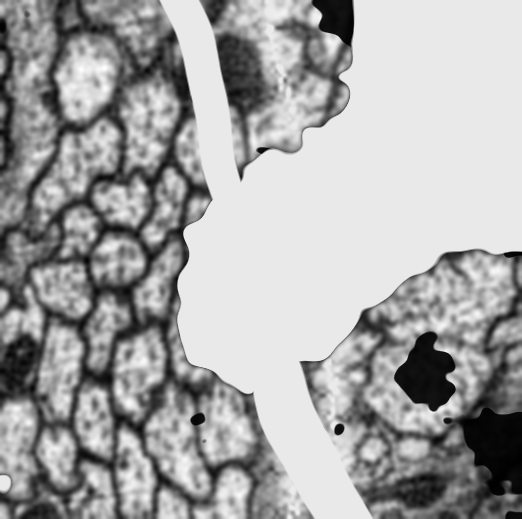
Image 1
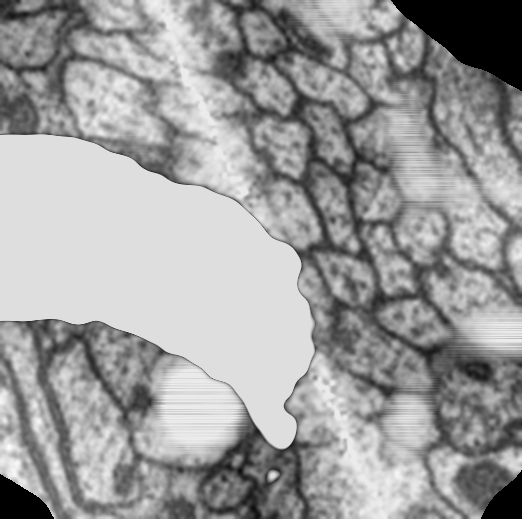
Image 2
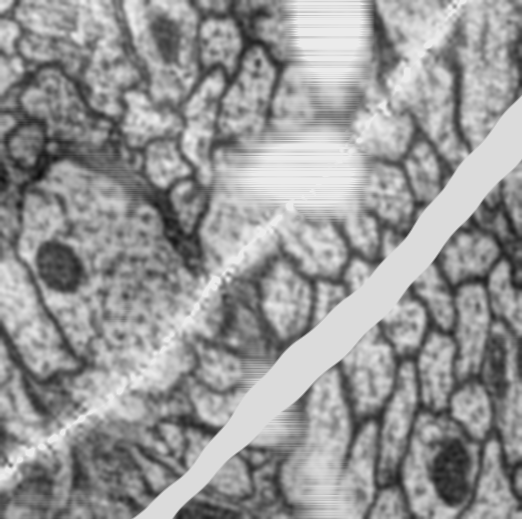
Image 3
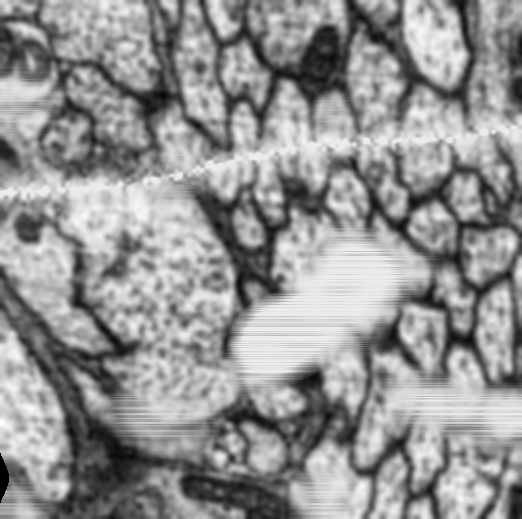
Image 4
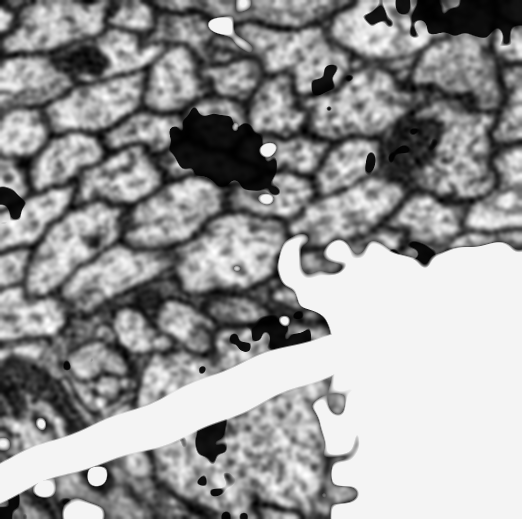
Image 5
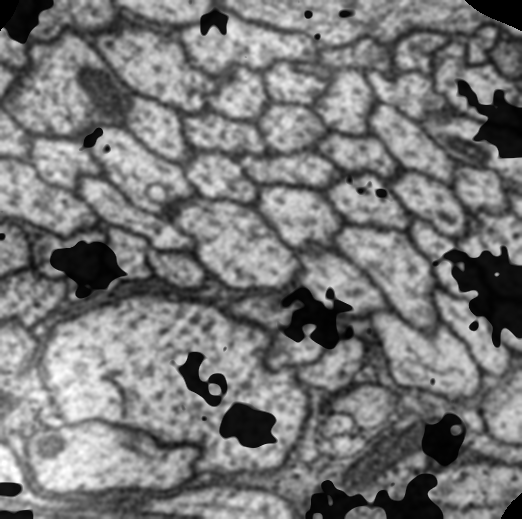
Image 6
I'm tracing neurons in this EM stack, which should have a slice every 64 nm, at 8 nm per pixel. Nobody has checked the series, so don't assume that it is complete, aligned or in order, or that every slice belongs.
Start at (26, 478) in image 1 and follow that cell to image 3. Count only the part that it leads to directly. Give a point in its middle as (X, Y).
(517, 415)

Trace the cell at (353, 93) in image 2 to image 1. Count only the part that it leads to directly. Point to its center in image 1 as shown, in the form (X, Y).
(60, 373)

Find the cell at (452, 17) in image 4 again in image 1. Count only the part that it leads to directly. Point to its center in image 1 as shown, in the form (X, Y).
(88, 73)

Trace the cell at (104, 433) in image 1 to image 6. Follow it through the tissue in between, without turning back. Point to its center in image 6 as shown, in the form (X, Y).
(431, 199)

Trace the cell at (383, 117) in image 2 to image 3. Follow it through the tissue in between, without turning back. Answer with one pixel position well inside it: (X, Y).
(462, 256)

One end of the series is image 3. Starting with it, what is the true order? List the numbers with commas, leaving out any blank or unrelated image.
3, 2, 6, 4, 5, 1

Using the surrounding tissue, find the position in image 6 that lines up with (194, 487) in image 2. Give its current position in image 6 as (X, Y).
(28, 378)

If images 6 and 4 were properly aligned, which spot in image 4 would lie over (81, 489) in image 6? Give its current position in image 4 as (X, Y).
(21, 284)

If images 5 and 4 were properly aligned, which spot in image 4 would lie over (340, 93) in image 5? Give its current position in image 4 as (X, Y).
(392, 119)

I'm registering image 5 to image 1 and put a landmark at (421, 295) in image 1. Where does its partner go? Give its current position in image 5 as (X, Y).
(288, 428)

